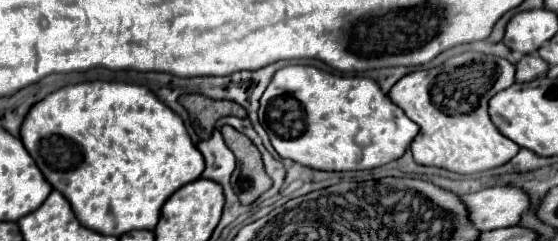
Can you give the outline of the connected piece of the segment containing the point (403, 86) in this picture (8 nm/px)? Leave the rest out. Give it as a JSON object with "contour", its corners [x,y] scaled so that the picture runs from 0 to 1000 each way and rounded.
{"contour":[[[835,212],[806,237],[796,270],[738,295],[710,336],[695,402],[753,519],[753,552],[735,602],[742,668],[824,726],[846,726],[910,676],[932,610],[903,568],[878,502],[875,419],[921,344],[921,295],[921,270],[900,237]]]}

